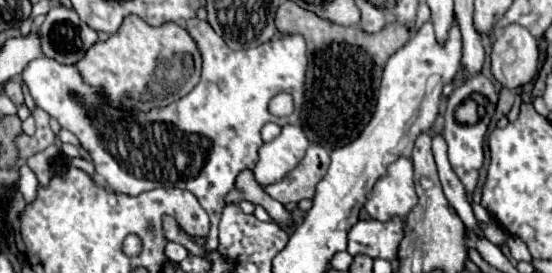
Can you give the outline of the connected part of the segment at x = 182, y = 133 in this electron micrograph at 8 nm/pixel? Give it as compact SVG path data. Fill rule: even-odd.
M190 18L186 22L186 30L192 34L192 38L198 42L198 48L202 50L204 70L200 82L194 86L194 90L168 104L166 108L154 108L148 112L136 112L136 110L120 110L108 106L106 94L102 88L88 86L76 66L58 66L58 62L50 62L50 58L34 58L26 70L22 72L24 82L30 88L30 96L34 98L36 106L46 110L50 116L54 116L60 126L74 132L80 140L80 146L90 154L96 172L106 180L112 192L138 196L146 190L154 188L182 188L188 192L194 192L204 210L210 214L210 232L202 244L194 242L186 232L178 228L178 224L164 224L164 236L170 242L182 244L188 254L204 256L208 252L214 252L218 248L218 222L222 214L224 196L232 190L236 176L242 170L252 170L258 162L258 148L264 144L260 138L260 130L266 122L276 122L278 126L286 124L298 124L300 118L300 106L304 100L304 74L306 74L306 42L302 36L282 36L274 38L258 48L248 50L232 50L214 30L208 22L202 22L198 18ZM288 92L294 98L294 112L286 118L278 118L270 114L268 104L276 94Z

